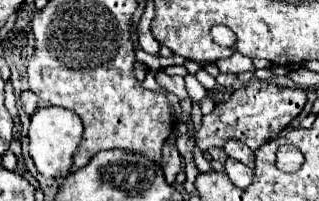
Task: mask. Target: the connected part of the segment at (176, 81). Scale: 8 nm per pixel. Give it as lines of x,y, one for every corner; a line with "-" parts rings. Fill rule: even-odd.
156,72
154,76
156,76
158,86
160,86
162,90
174,94
174,96
178,98
178,102
184,102
184,100
188,98
186,86
184,86
184,78
182,78
182,76
168,76
168,74
164,74
164,72

